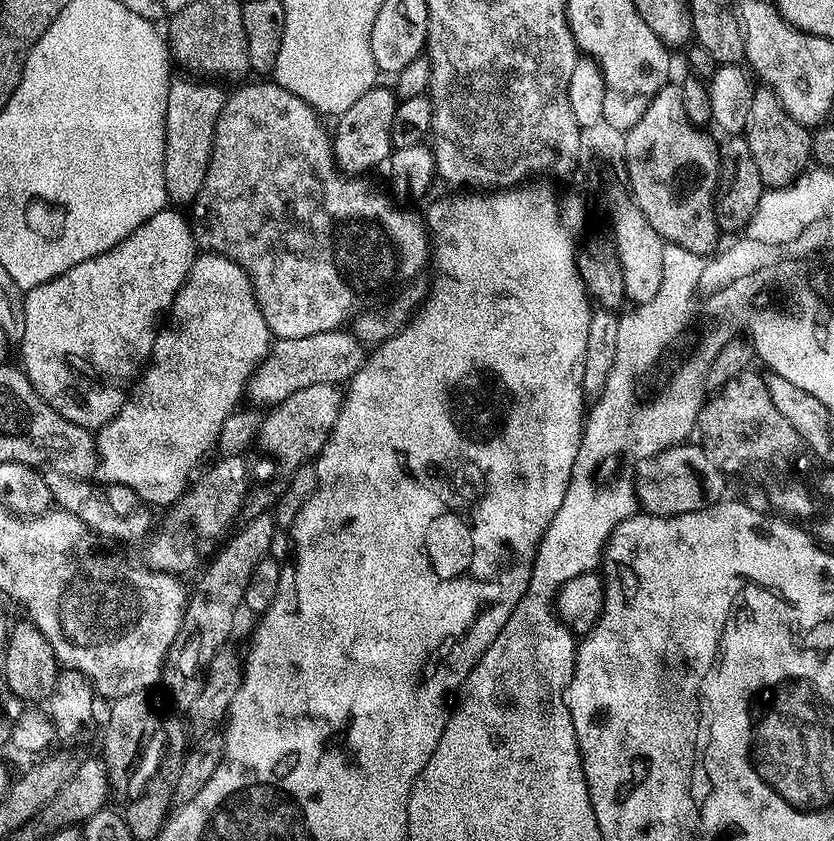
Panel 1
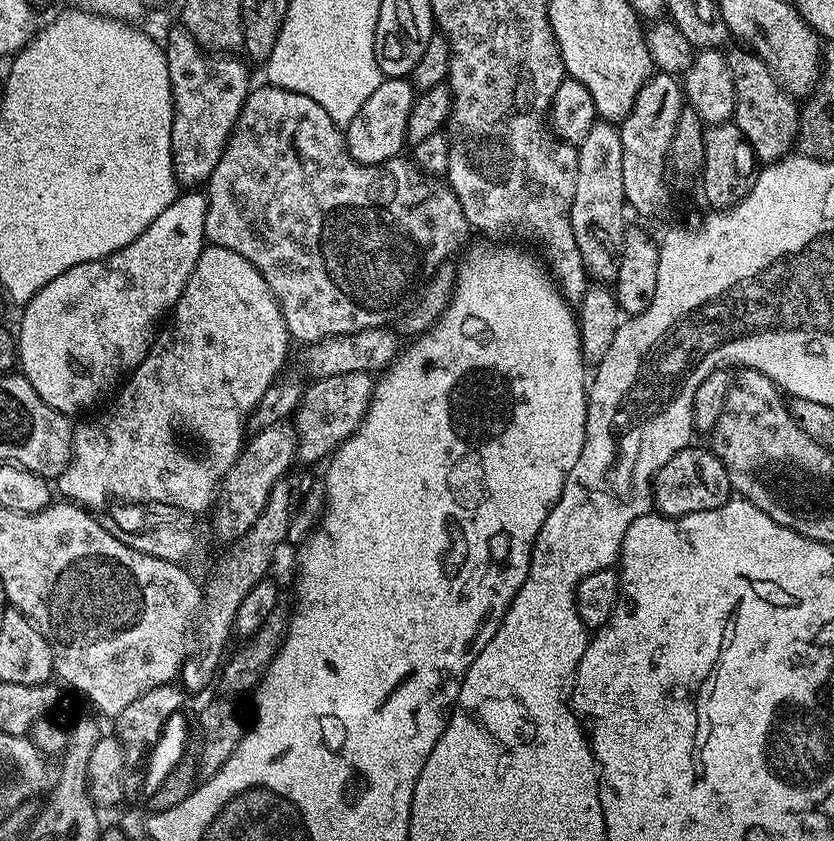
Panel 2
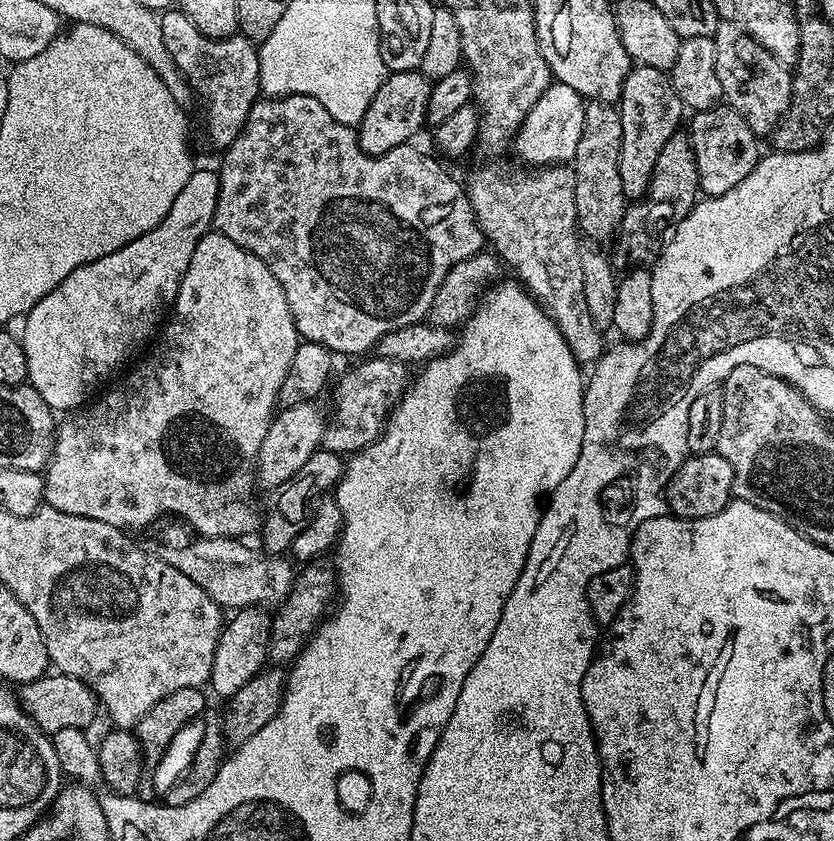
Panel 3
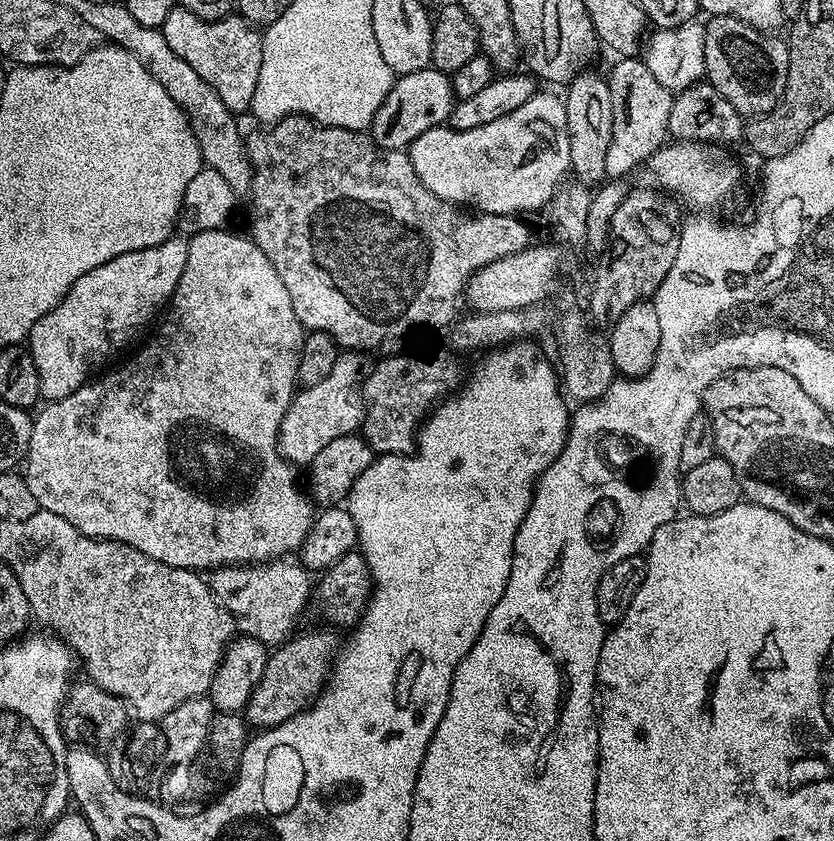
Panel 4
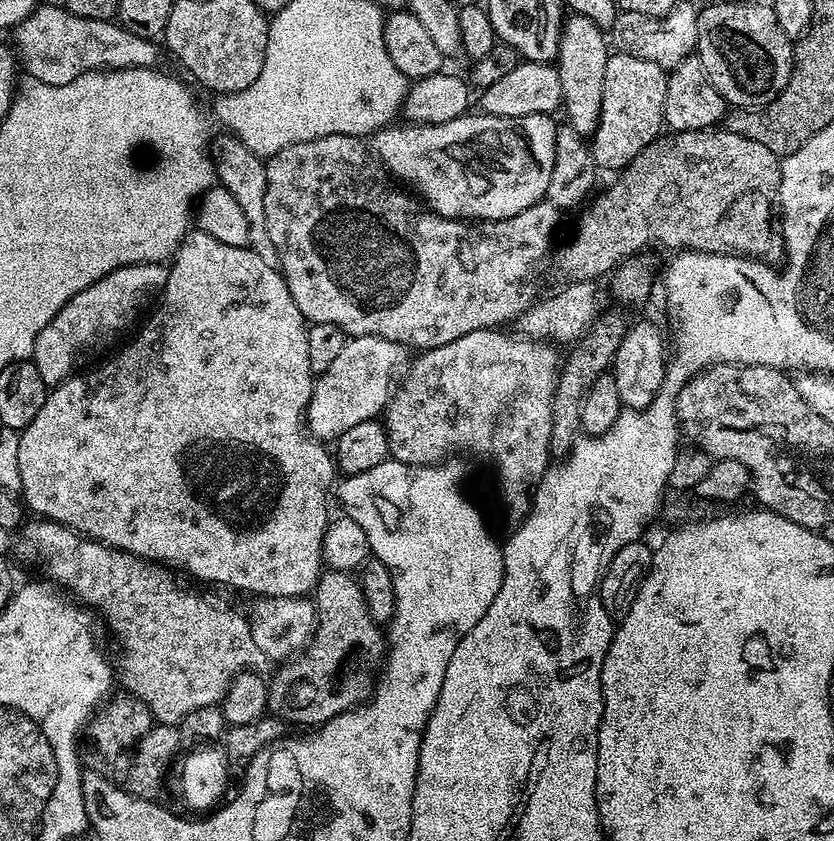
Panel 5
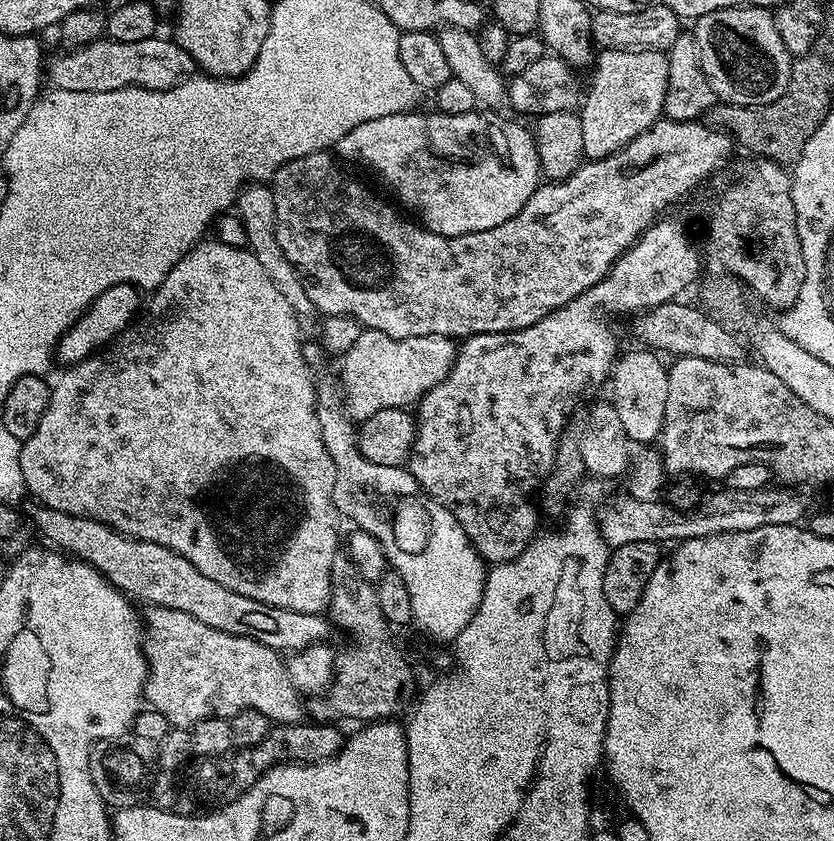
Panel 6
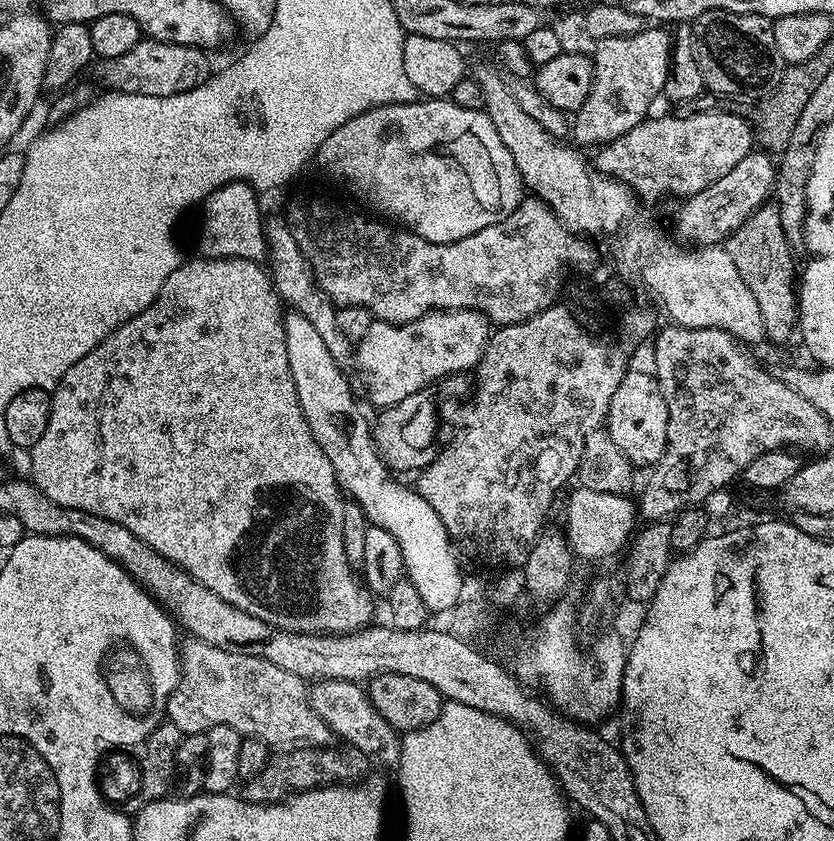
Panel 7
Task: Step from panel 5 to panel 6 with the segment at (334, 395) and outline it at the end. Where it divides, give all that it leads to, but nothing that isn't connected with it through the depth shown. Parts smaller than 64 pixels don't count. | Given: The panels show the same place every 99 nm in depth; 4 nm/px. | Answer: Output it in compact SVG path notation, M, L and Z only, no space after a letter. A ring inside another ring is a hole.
M373 328L361 331L358 342L354 342L342 358L341 364L344 365L340 368L339 383L346 393L347 415L353 421L363 422L378 414L378 410L415 405L434 385L448 376L456 363L457 351L457 341L447 336L395 340L390 338L390 334L382 334Z

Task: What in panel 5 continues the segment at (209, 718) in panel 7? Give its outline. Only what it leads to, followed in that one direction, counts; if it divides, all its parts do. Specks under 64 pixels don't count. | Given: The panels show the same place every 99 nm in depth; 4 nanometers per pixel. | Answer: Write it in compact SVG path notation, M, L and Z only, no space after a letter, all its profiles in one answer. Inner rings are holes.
M36 518L36 519L33 519L33 521L34 521L33 524L31 524L31 522L25 523L23 525L22 531L19 533L19 535L21 534L21 536L20 536L20 541L18 541L16 544L17 554L20 555L21 558L24 559L26 563L33 564L33 566L36 567L37 570L40 571L42 575L44 575L41 577L47 578L49 581L51 581L51 583L53 585L59 586L61 589L69 588L69 590L68 589L64 589L64 590L67 590L69 593L71 593L71 595L73 597L75 597L75 599L77 601L79 601L79 603L81 605L83 605L83 607L85 607L89 610L94 610L95 615L97 617L99 617L99 619L101 616L101 618L104 619L106 623L108 623L108 628L110 631L112 631L113 638L116 639L118 643L120 643L120 648L121 648L120 668L119 668L119 664L118 664L119 683L120 683L120 680L122 683L124 683L124 684L121 684L123 691L128 692L132 696L137 696L138 698L142 698L142 702L146 702L146 706L150 706L150 710L152 711L152 719L153 719L153 721L155 721L155 723L179 725L180 721L182 721L186 718L186 714L190 714L190 710L202 710L202 706L210 706L211 704L219 705L221 703L221 701L223 701L224 695L228 693L228 688L230 687L230 685L232 685L232 680L234 679L234 677L236 675L239 674L239 672L246 672L249 670L259 669L261 667L259 664L265 663L266 657L264 657L264 655L262 654L262 650L258 650L258 646L254 646L254 634L252 633L252 625L251 625L249 617L247 615L239 616L238 613L234 612L230 608L223 608L223 606L220 604L211 604L211 602L208 601L206 597L199 596L198 593L191 592L191 590L188 588L180 588L179 582L176 581L174 577L167 576L167 574L164 573L167 571L161 570L159 567L153 566L147 560L141 560L140 557L138 557L138 556L131 556L131 554L129 554L128 552L121 552L119 548L109 548L108 545L99 543L91 538L83 540L83 539L81 539L81 537L79 535L77 535L77 533L73 532L72 529L66 527L65 524L56 524L52 520L45 520L43 518Z

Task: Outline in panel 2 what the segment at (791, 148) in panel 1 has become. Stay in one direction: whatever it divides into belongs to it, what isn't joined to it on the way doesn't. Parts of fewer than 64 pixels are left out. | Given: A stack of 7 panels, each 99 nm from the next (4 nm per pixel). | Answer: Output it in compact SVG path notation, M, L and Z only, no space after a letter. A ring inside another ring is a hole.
M747 51L727 53L736 90L734 122L738 130L742 130L746 142L750 142L757 161L767 166L784 159L793 151L800 134L801 109L797 101L781 88L780 81L766 66L766 62L762 62L755 51Z

